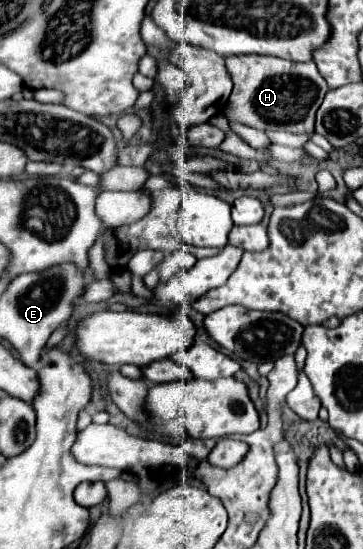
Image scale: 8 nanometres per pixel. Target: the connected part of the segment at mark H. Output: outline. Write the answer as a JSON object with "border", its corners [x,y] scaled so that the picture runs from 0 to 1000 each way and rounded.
{"border":[[[642,100],[620,107],[642,148],[642,169],[620,202],[631,220],[658,220],[702,235],[752,235],[796,242],[862,242],[868,206],[890,173],[906,166],[868,115],[813,115],[730,100]]]}

